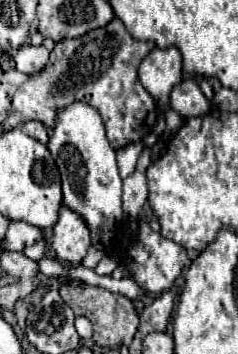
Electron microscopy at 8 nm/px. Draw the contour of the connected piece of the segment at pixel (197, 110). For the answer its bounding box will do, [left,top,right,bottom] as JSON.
[167,80,211,118]

